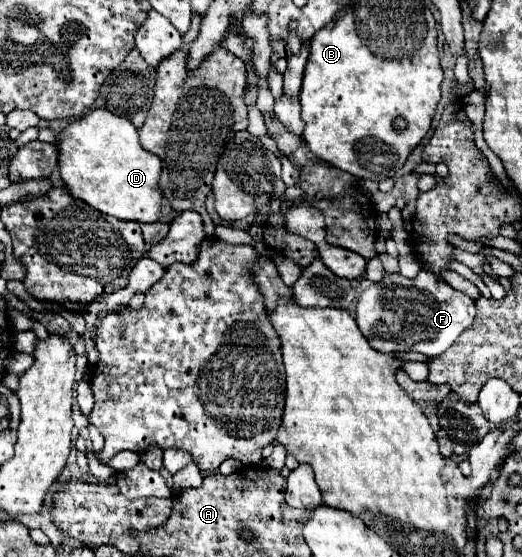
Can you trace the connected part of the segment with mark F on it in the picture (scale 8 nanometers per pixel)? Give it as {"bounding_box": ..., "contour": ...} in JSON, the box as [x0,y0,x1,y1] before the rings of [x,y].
{"bounding_box":[356,269,474,357],"contour":[[[420,269],[414,279],[400,273],[384,273],[382,281],[362,291],[356,307],[356,323],[374,349],[382,353],[418,351],[428,357],[442,355],[472,325],[474,315],[474,301],[466,293],[452,289],[446,281],[438,281],[426,269]]]}

